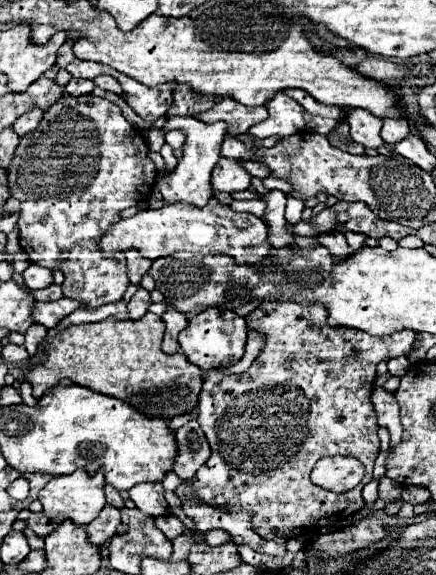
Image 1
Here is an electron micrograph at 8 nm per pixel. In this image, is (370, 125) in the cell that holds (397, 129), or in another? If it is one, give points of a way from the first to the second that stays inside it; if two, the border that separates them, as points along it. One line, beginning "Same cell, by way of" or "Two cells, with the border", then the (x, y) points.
Two cells, with the border (383, 119), (383, 127), (381, 128), (380, 135), (382, 141), (384, 142), (384, 145)

